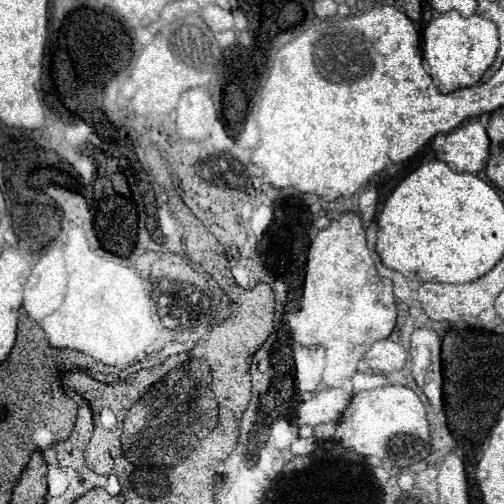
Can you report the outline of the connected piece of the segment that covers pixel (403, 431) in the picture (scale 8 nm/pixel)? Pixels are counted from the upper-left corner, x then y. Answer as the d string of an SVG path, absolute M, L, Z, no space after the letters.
M384 385L358 393L338 423L336 439L344 449L352 449L364 457L376 457L404 469L424 461L432 449L424 405L412 389L398 385Z

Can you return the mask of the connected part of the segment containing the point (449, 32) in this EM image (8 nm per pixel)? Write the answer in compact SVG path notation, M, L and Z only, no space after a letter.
M458 11L440 13L424 29L424 59L430 67L432 81L442 93L452 93L460 87L472 87L480 81L498 51L498 27L476 13L462 17Z

